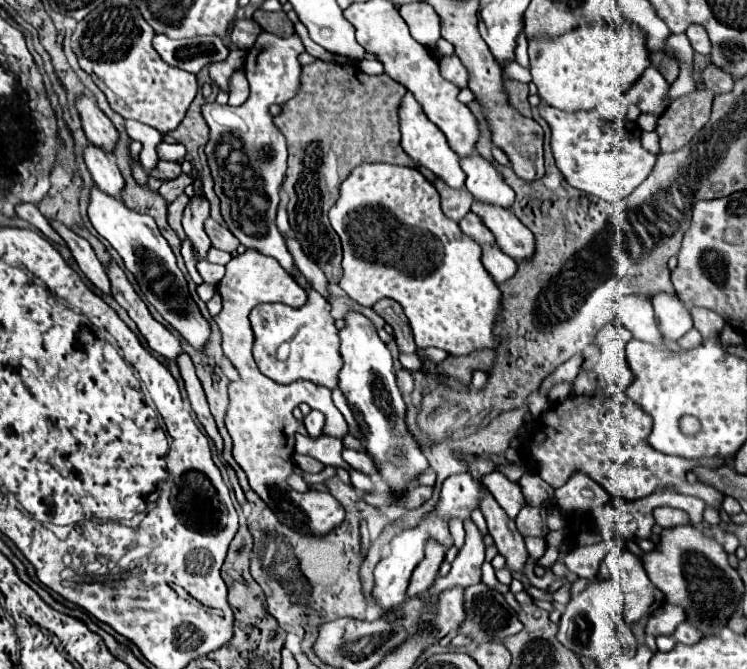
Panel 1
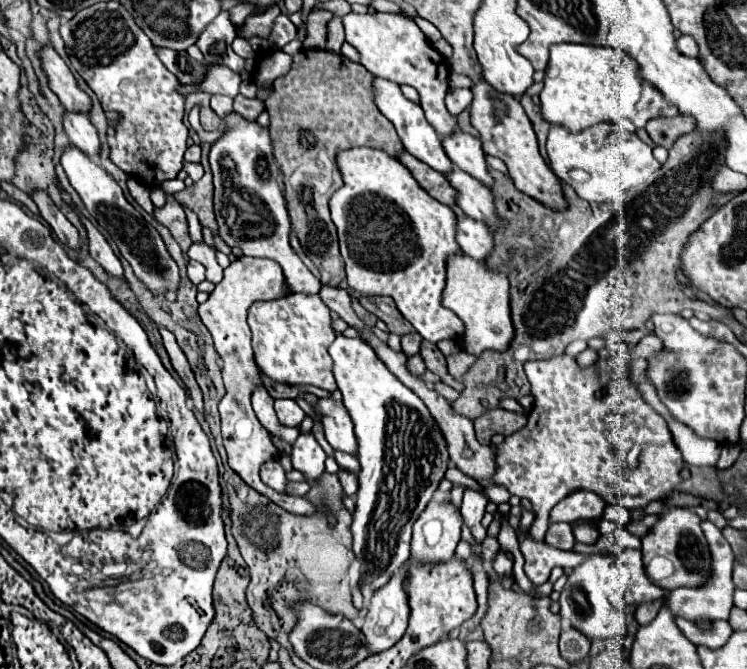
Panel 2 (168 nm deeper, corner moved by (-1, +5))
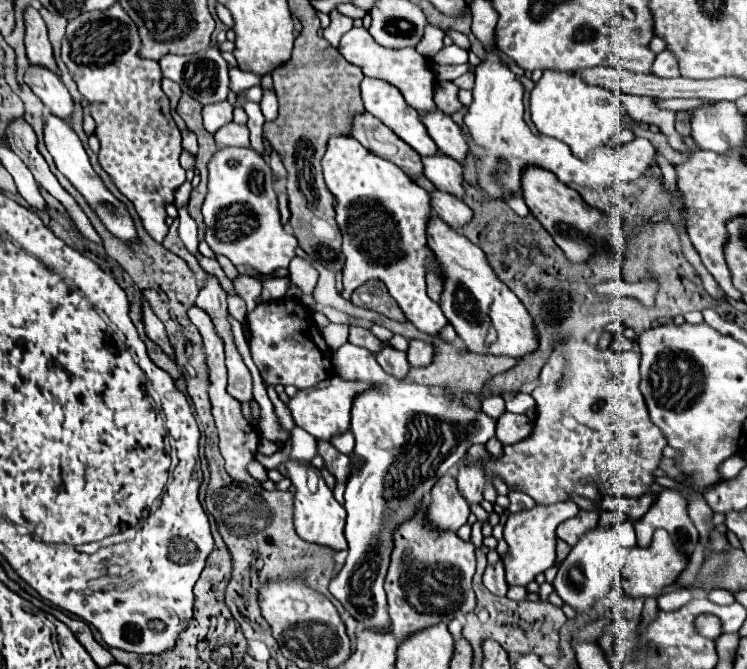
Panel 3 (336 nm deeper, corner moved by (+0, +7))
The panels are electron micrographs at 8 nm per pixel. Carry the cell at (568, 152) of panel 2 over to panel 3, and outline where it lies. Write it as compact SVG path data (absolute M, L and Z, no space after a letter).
M487 52L487 60L475 68L473 102L465 114L465 124L473 138L473 144L483 148L483 156L477 158L477 186L485 198L509 200L511 194L521 194L521 172L529 166L539 166L553 172L565 184L581 184L589 188L605 188L619 180L635 180L649 168L655 150L649 140L635 138L633 142L615 148L607 144L593 152L589 160L579 160L571 154L569 146L553 138L541 138L525 130L523 122L523 86L517 76L501 64L501 60Z

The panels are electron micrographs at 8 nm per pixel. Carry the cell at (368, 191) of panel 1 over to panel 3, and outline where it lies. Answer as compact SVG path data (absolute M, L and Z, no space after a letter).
M331 136L323 156L323 176L335 196L337 222L343 232L343 292L345 300L367 280L383 280L389 294L421 332L439 334L447 324L439 304L427 296L425 272L433 268L433 252L427 248L429 194L417 186L393 162L371 154L351 136Z

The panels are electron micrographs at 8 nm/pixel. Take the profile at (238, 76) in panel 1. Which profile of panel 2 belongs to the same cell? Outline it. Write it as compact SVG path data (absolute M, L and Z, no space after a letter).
M238 94L234 98L234 110L238 114L242 114L246 120L256 120L258 114L264 110L264 102L258 98L246 98L246 96Z

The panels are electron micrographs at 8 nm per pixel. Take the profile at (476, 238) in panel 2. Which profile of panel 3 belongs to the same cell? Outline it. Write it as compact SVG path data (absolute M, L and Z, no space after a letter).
M441 190L429 192L429 196L433 200L433 212L437 212L437 216L445 220L451 228L461 230L471 220L473 212L463 204L463 200L457 200L455 196L449 196Z

